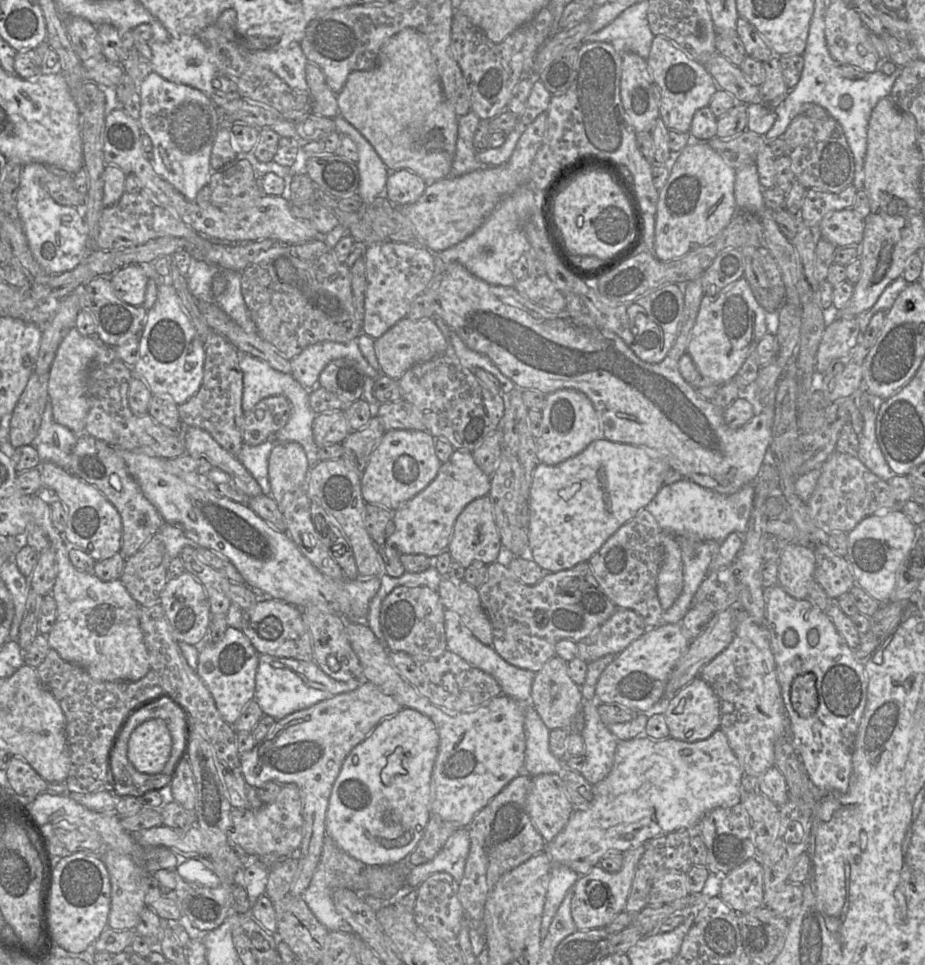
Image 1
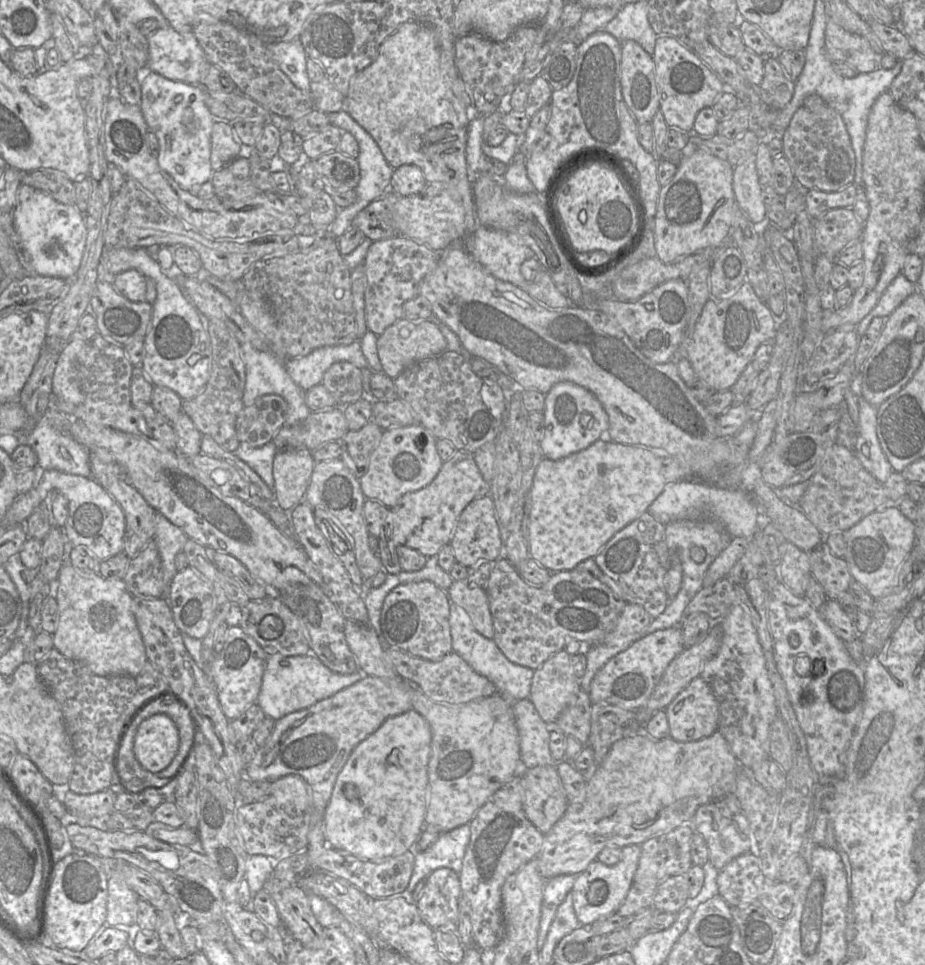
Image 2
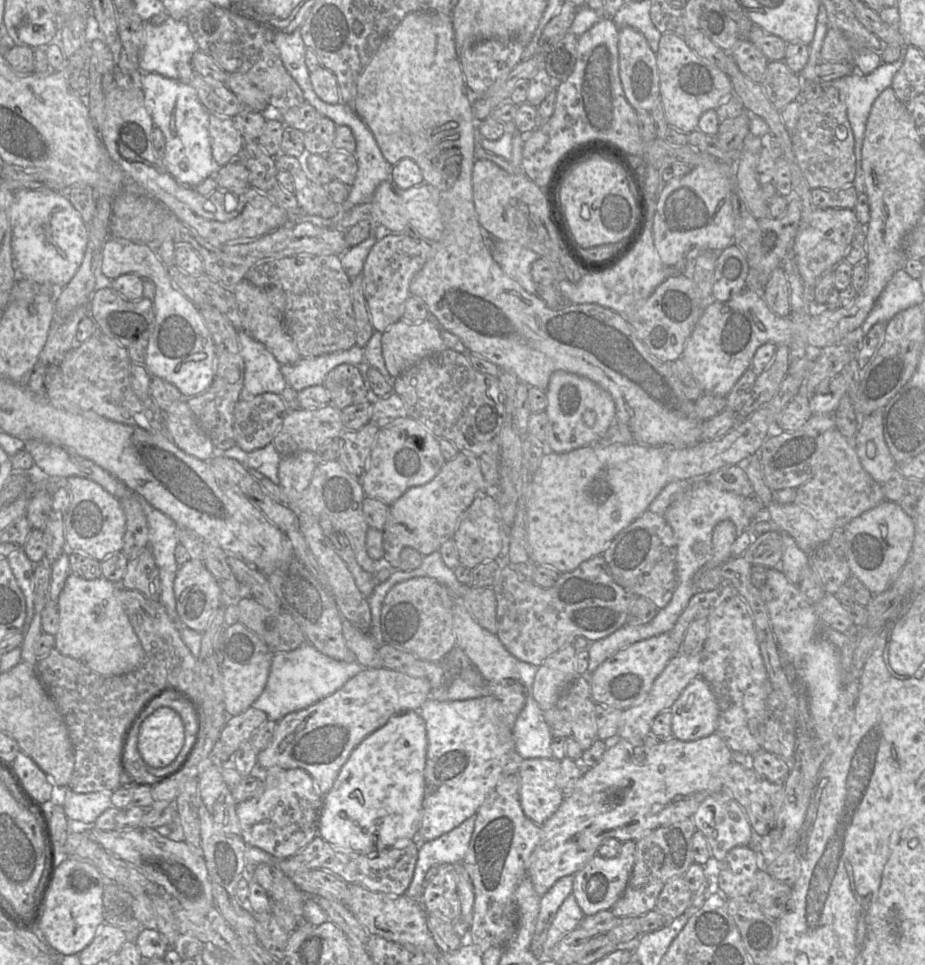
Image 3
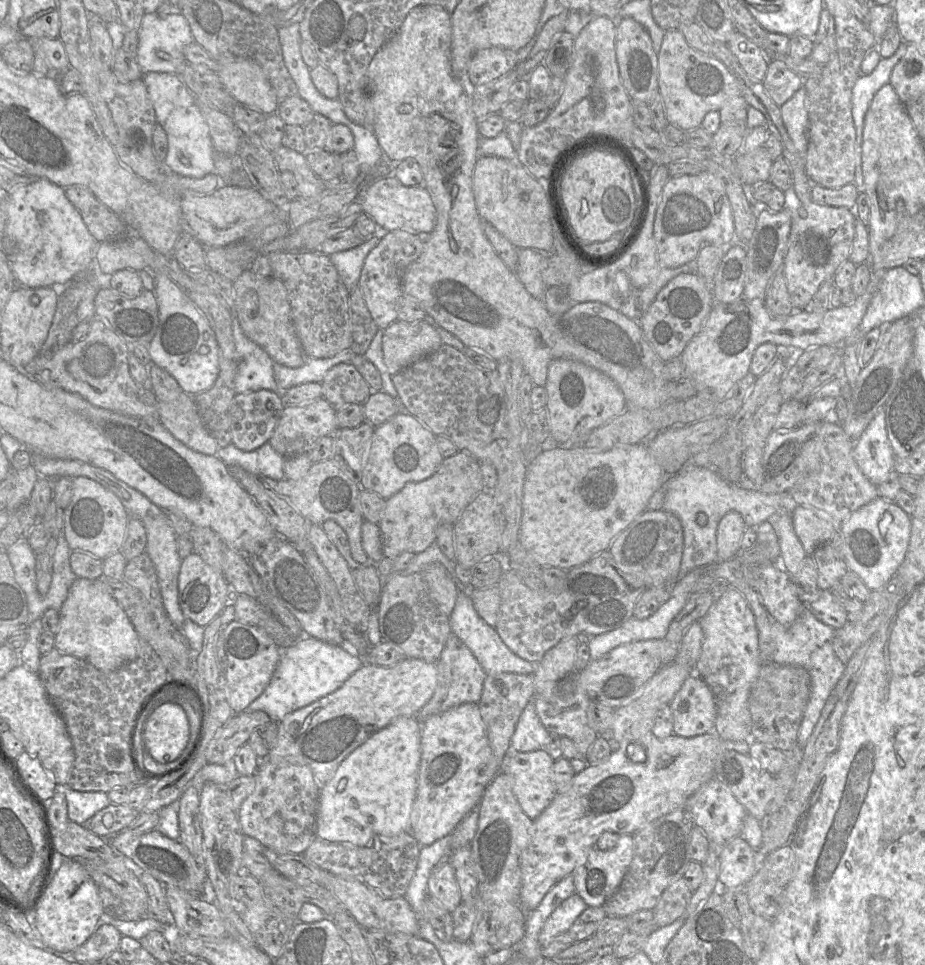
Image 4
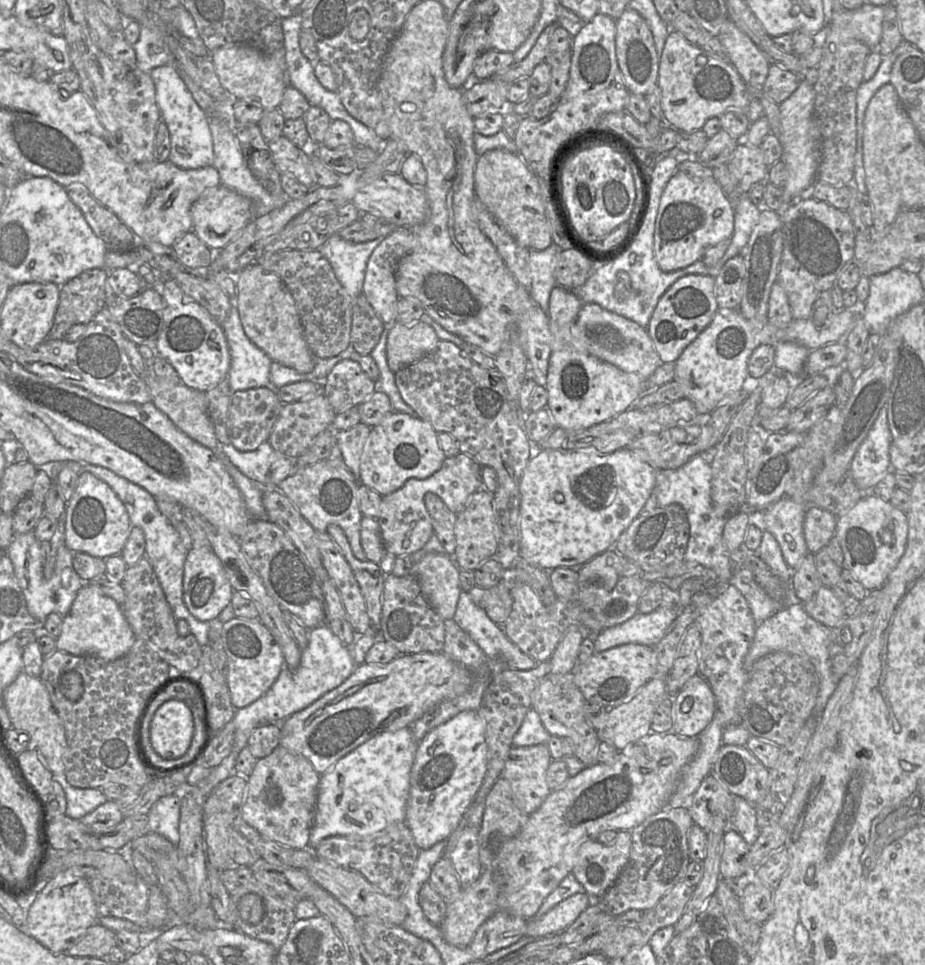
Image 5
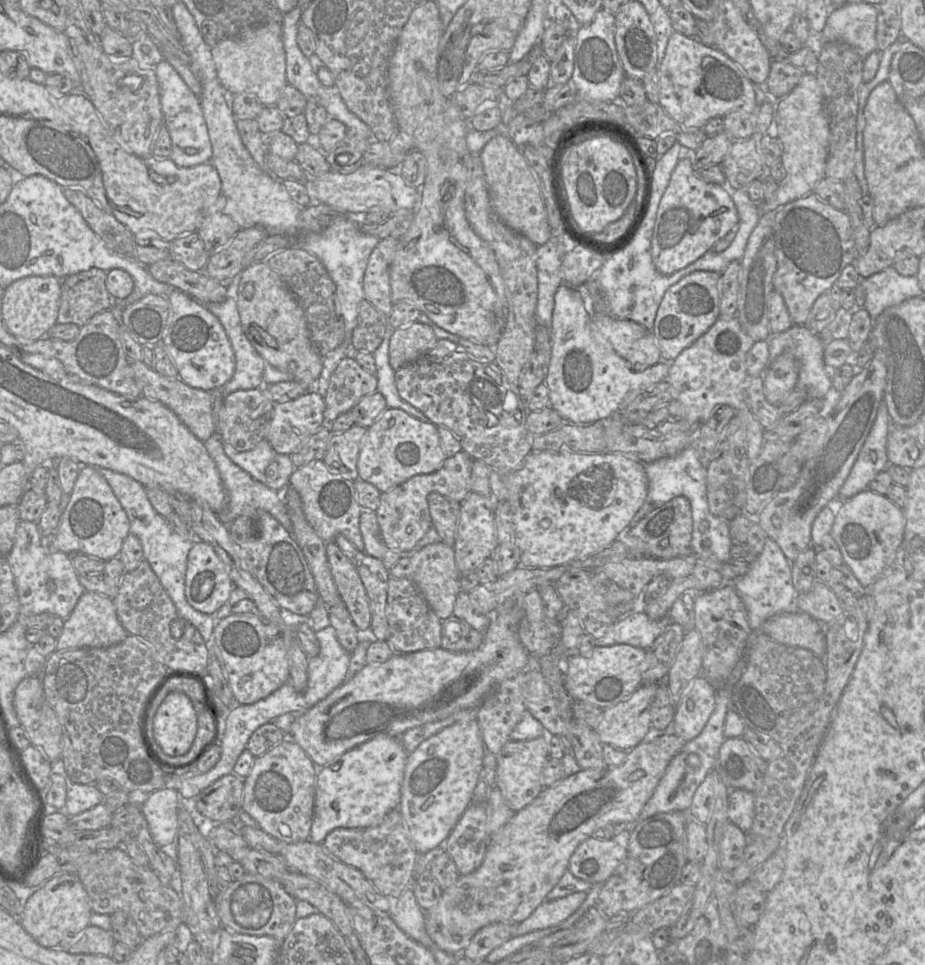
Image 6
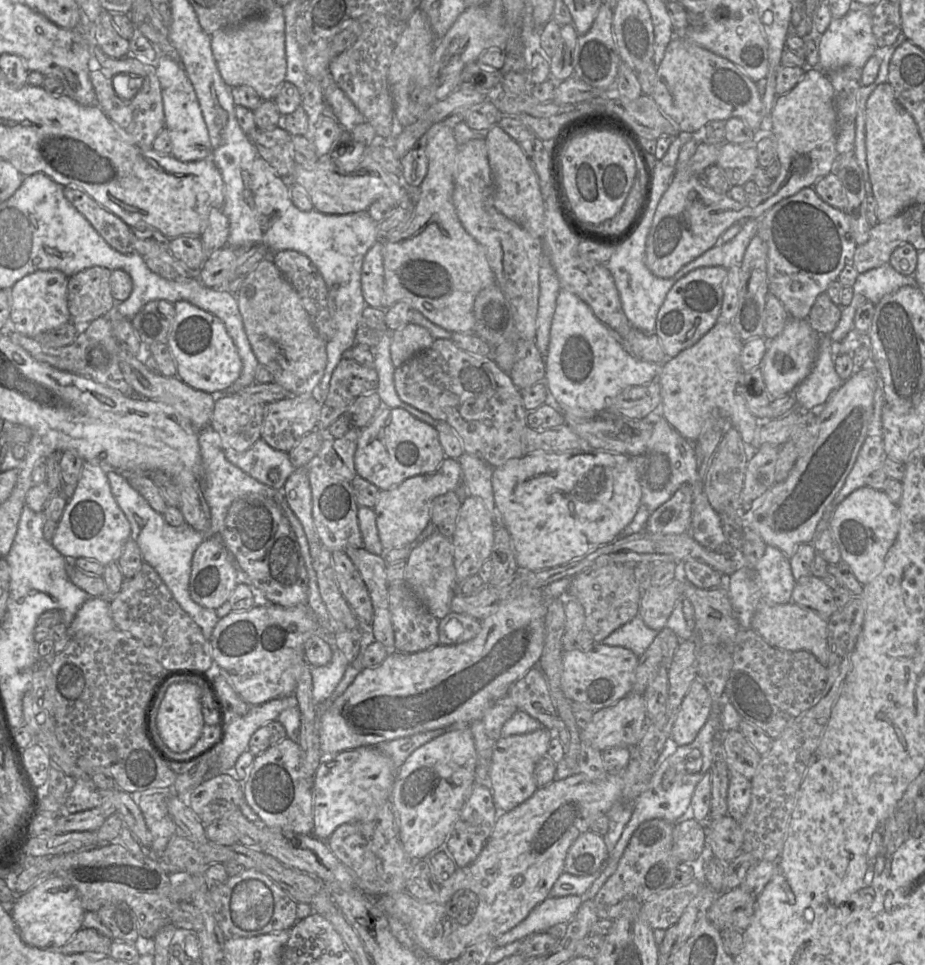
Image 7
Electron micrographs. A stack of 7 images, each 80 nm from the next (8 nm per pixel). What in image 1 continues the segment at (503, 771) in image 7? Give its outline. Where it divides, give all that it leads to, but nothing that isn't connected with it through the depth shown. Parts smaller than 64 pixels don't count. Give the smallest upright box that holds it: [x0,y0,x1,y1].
[527,773,574,843]

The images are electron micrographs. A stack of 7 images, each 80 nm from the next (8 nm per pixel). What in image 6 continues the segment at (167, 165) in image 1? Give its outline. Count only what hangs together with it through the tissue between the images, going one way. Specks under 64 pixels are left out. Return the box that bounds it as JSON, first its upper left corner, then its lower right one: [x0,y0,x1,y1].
[155,59,212,168]

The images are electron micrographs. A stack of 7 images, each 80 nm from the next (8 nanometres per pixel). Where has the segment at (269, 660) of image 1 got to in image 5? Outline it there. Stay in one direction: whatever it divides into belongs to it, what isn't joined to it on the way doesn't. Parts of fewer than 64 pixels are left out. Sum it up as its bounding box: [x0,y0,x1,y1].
[186,624,356,807]

